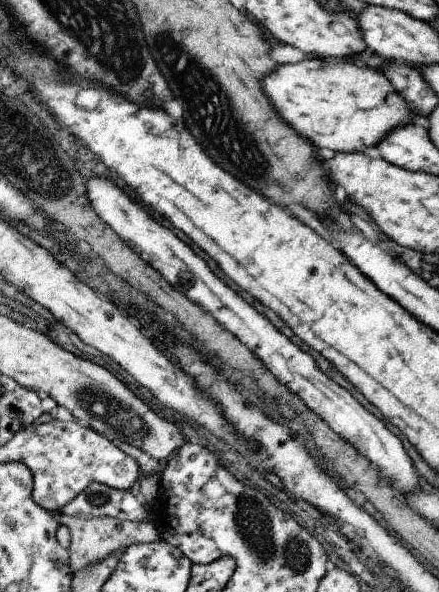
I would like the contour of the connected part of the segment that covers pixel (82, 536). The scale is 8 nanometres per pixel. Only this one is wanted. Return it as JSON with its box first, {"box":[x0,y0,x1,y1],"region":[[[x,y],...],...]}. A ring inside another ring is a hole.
{"box":[61,513,159,574],"region":[[[61,513],[61,526],[65,525],[71,533],[71,545],[69,550],[69,563],[71,565],[71,571],[73,574],[89,565],[95,565],[95,563],[101,563],[103,559],[107,559],[109,555],[117,553],[119,549],[125,549],[131,544],[144,544],[151,542],[159,542],[159,531],[152,522],[131,522],[123,521],[121,519],[115,519],[115,517],[92,517],[92,518],[78,518],[67,517],[67,515]]]}

